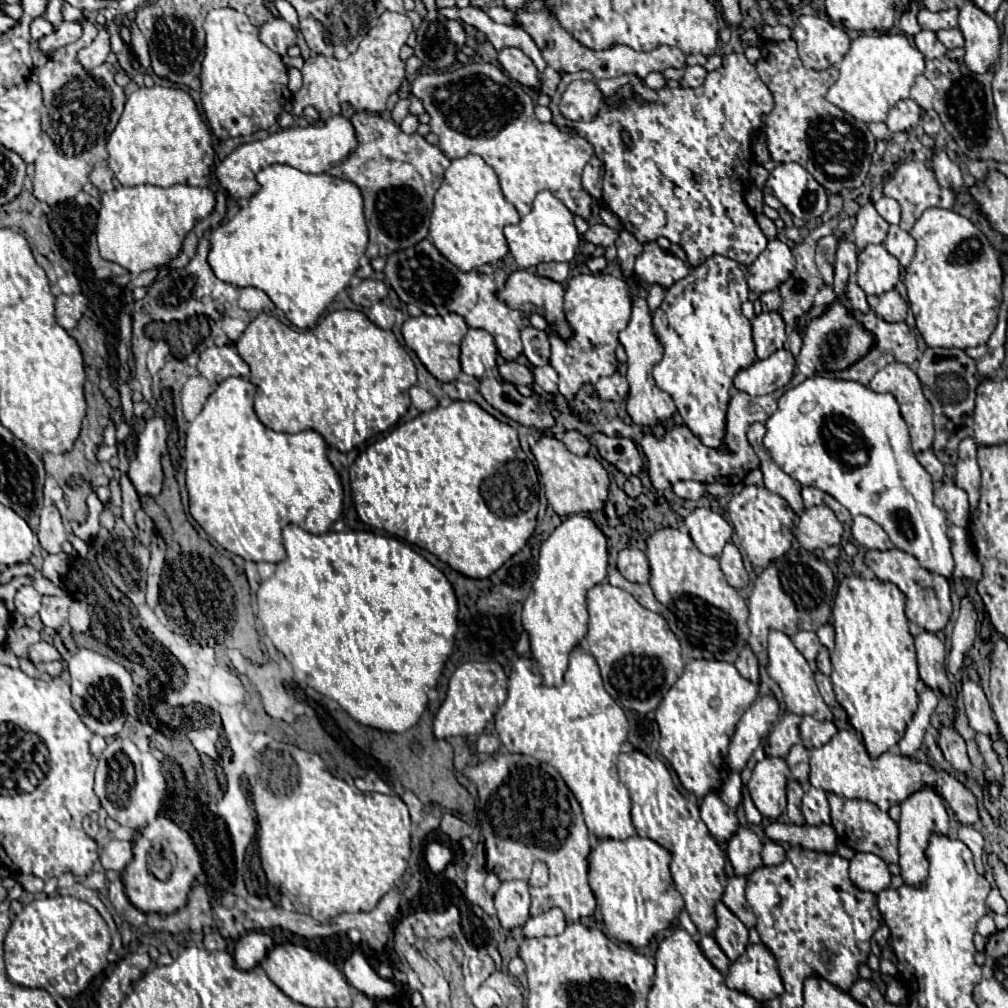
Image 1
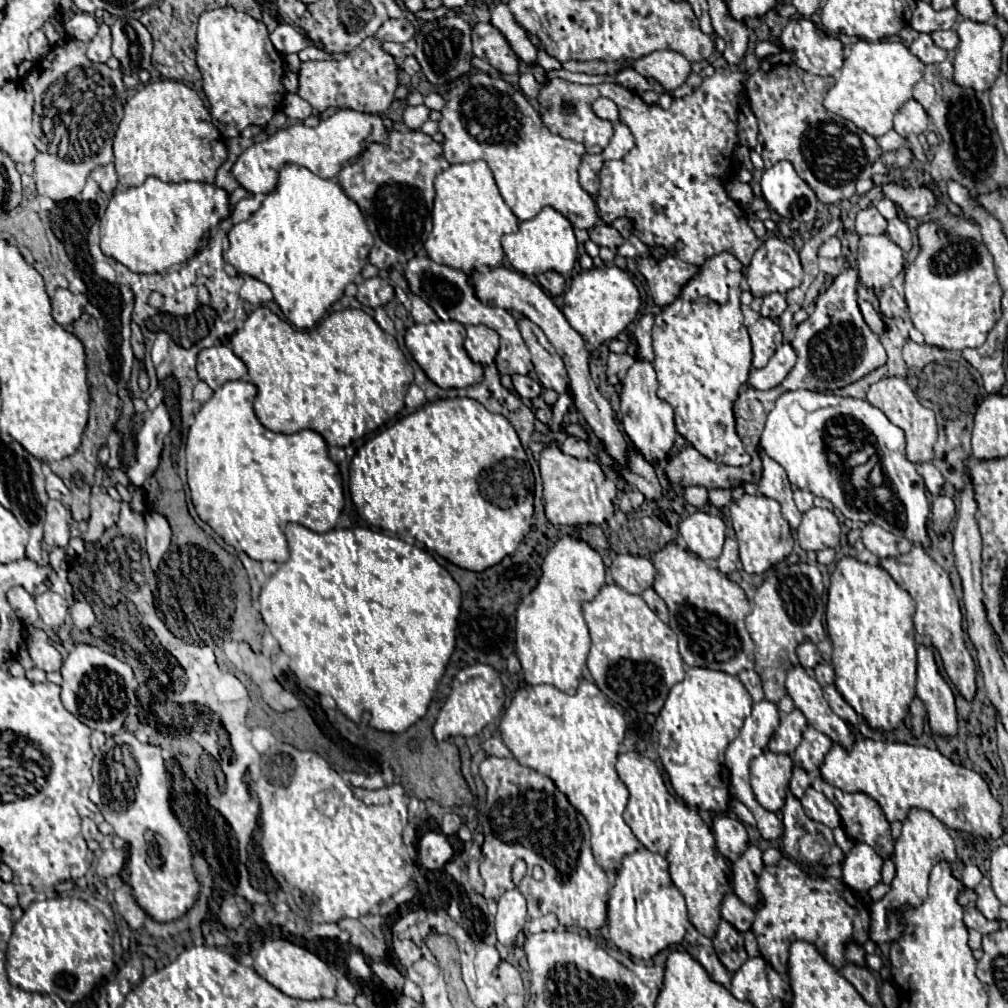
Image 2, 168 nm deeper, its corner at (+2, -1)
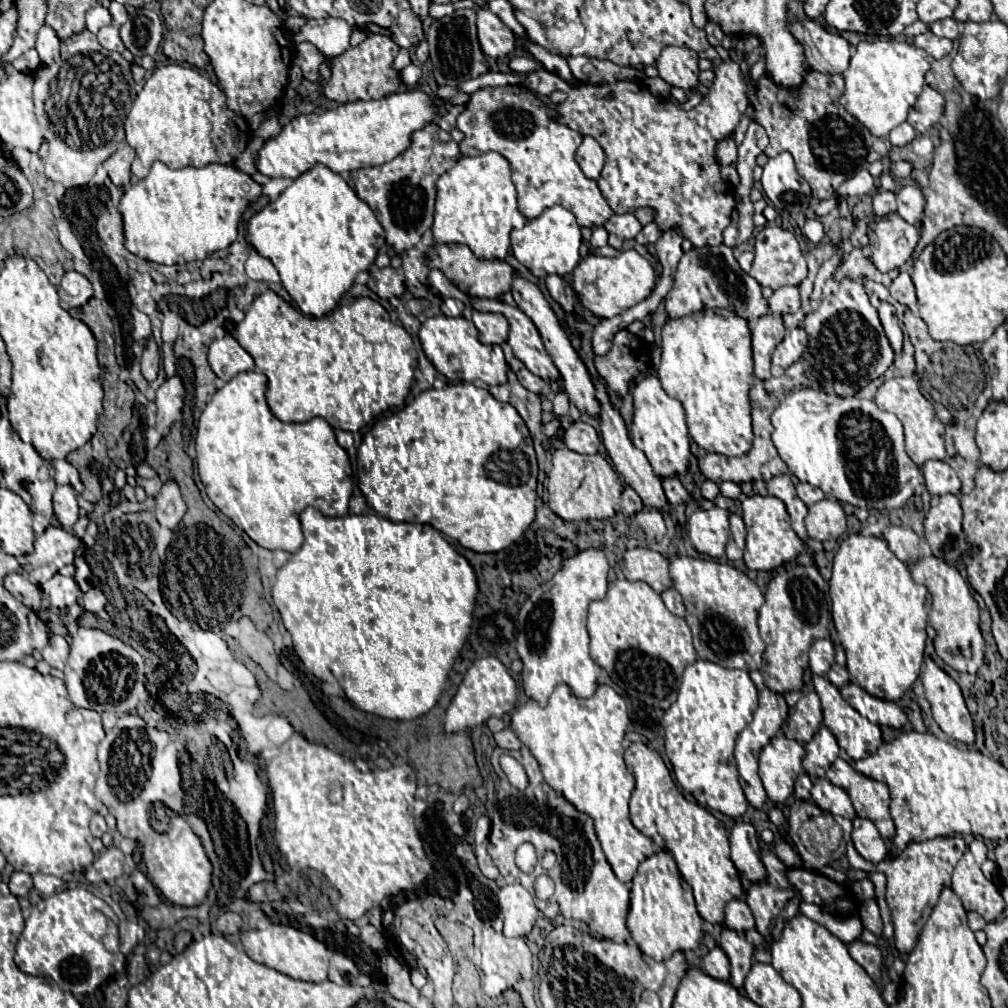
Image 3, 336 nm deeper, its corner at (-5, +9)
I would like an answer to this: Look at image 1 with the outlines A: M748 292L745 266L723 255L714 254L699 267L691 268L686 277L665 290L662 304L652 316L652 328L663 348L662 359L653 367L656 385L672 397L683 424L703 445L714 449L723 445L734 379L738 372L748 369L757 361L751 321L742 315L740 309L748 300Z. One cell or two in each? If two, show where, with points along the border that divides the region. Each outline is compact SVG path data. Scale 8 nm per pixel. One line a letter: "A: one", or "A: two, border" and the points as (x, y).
A: one

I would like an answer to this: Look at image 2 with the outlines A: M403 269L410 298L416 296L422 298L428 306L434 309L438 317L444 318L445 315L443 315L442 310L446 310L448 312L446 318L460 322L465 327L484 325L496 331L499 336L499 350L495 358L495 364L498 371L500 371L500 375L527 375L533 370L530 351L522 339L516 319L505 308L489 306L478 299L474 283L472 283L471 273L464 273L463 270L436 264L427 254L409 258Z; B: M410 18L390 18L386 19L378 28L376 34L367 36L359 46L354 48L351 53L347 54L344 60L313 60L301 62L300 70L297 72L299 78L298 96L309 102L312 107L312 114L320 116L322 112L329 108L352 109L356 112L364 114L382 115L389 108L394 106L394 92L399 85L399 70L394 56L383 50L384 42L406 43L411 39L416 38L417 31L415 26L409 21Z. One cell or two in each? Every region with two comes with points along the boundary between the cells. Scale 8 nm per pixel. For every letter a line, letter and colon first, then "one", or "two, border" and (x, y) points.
A: one
B: one

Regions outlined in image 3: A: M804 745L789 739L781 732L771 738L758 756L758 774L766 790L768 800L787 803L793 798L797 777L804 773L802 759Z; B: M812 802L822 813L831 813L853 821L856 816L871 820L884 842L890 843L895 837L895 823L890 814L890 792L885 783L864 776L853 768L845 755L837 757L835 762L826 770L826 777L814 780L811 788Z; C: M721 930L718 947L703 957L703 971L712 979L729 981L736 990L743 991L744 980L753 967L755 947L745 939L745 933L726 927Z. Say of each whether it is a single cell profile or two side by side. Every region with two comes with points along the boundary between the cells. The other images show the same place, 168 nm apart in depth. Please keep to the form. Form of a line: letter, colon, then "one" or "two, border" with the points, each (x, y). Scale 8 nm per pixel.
A: one
B: two, border (825, 777), (838, 785), (847, 794), (856, 815)
C: two, border (718, 947), (722, 949), (728, 959), (729, 980)

